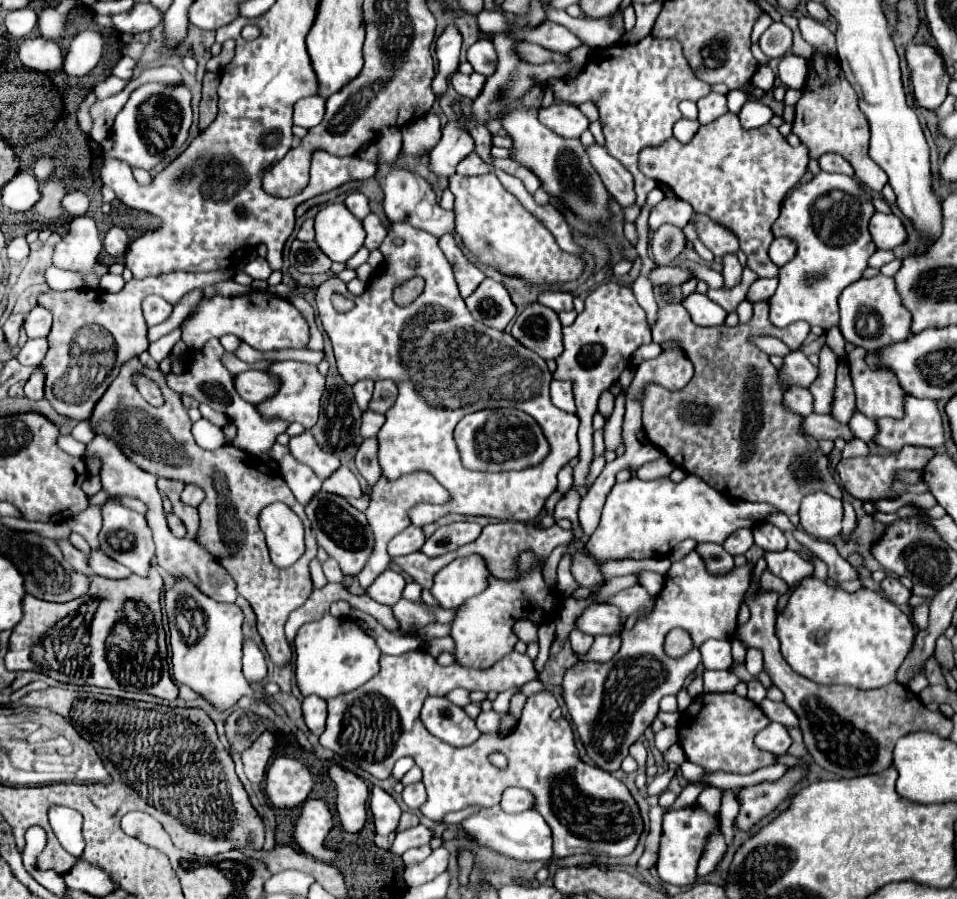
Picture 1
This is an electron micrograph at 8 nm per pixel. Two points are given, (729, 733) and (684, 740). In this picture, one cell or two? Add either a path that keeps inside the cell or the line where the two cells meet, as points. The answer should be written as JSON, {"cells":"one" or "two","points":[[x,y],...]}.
{"cells":"one","points":[[707,729]]}

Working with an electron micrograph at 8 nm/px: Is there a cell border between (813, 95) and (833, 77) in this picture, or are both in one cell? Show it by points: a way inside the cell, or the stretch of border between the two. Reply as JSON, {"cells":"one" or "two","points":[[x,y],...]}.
{"cells":"one","points":[[826,91]]}

